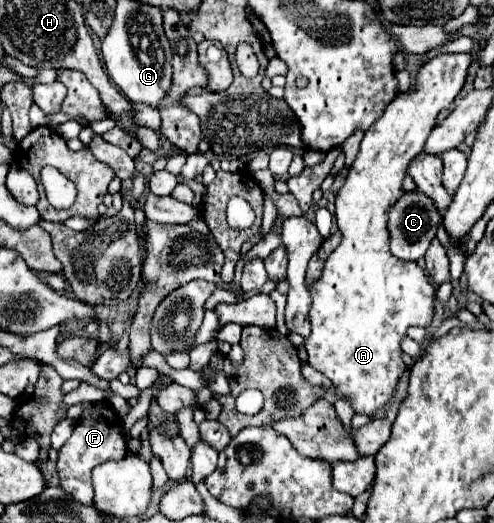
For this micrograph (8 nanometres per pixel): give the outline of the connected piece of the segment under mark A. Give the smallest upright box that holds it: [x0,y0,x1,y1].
[304,54,472,416]

